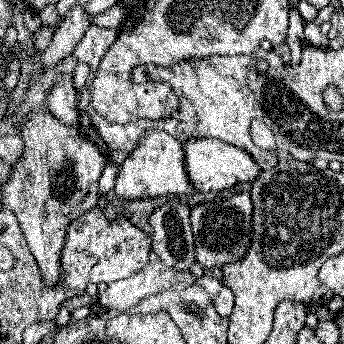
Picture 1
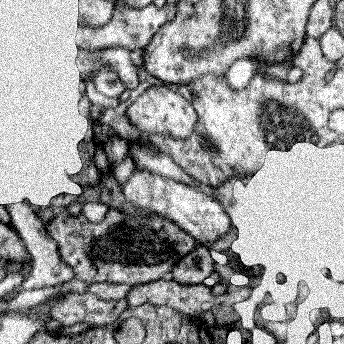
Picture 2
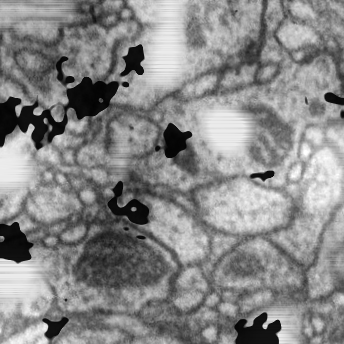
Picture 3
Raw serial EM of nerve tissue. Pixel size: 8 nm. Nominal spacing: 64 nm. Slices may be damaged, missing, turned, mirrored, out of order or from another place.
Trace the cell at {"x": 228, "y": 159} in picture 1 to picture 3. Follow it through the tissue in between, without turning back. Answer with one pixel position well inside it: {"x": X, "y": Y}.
{"x": 236, "y": 207}

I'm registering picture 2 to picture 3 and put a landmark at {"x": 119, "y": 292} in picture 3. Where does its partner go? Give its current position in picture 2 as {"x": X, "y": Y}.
{"x": 136, "y": 268}

